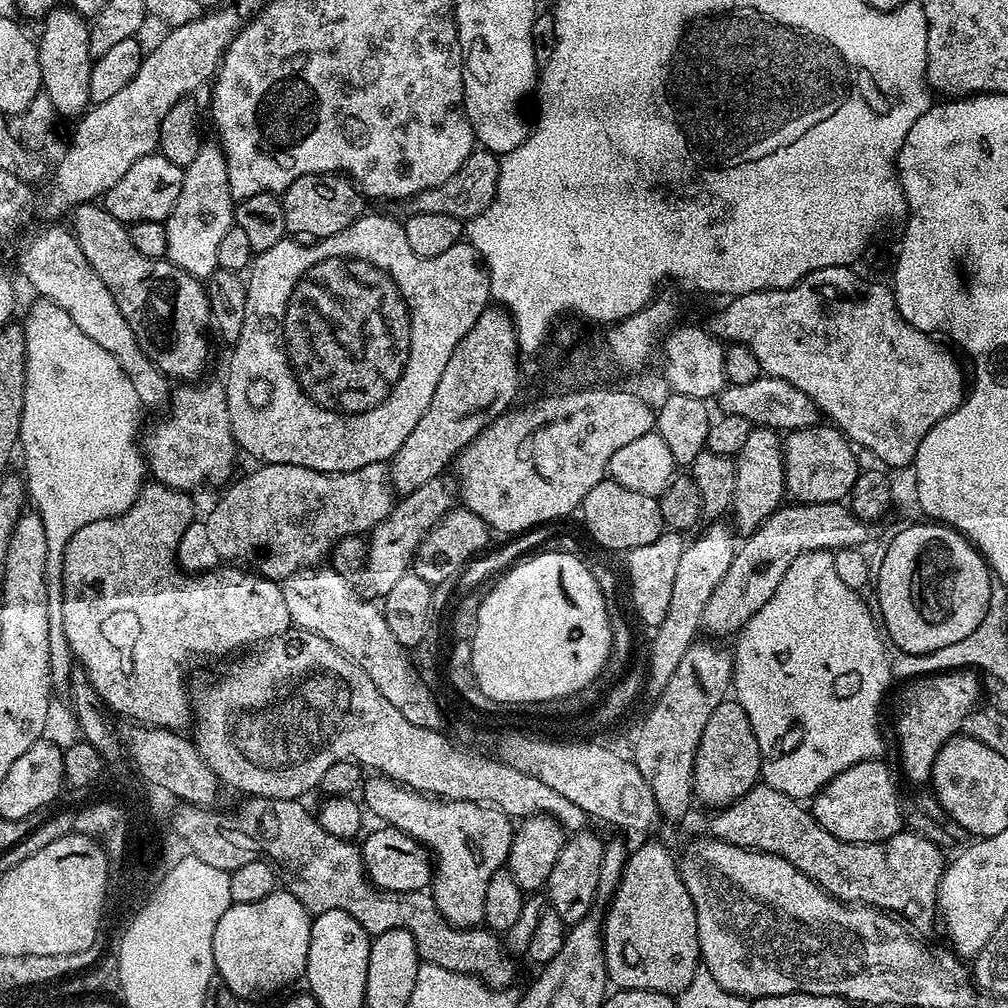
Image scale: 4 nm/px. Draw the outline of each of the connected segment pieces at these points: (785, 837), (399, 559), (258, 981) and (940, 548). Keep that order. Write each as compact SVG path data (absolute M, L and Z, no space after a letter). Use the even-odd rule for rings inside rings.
M757 783L742 799L715 813L711 835L739 848L751 848L754 852L769 852L794 865L799 872L806 874L815 884L824 889L836 900L843 900L849 906L871 906L881 912L895 914L901 921L912 924L928 924L938 912L936 895L940 890L940 880L944 877L946 856L940 853L936 844L915 836L909 830L901 830L882 842L873 844L851 844L834 838L820 825L811 811L804 812L805 805L792 800L786 794L774 790L769 784Z
M443 479L431 480L426 486L418 486L408 496L400 496L393 503L390 514L367 537L368 556L364 567L358 573L358 588L365 597L383 598L390 594L390 589L413 567L416 550L422 538L440 523L447 512L454 507L454 492L444 485ZM360 580L360 584L359 584Z
M286 890L272 892L266 898L258 902L246 902L245 904L231 904L218 918L218 926L214 926L214 966L216 975L230 986L235 996L247 998L247 996L268 996L287 984L292 984L303 977L306 970L306 958L310 950L310 930L313 917Z
M923 522L904 528L888 544L880 560L880 573L876 576L876 604L879 619L887 639L910 655L930 654L942 646L953 645L972 633L972 628L982 622L990 602L988 561L981 556L976 545L954 528L939 522Z

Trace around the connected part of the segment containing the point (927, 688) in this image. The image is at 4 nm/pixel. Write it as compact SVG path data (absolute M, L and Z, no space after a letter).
M971 669L941 671L911 679L908 688L900 696L900 709L896 712L896 736L900 739L900 768L905 778L915 786L925 785L932 776L933 762L936 761L941 746L959 733L963 721L977 707L978 700L972 696L972 680L978 674Z

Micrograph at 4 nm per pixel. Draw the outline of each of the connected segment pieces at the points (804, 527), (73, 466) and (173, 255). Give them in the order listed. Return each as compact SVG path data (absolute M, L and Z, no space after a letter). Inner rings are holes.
M792 502L777 508L774 514L770 514L770 518L766 518L766 522L762 522L762 526L758 526L758 530L743 537L734 554L734 562L730 562L730 570L726 570L722 582L714 586L714 594L710 594L706 610L702 610L701 629L705 633L708 631L712 638L731 637L739 633L744 623L758 614L766 602L770 602L794 558L810 551L832 552L837 548L860 548L868 540L868 528L869 521L859 520L852 513L851 507L840 502Z
M39 303L33 306L28 321L24 320L22 324L25 334L25 396L18 448L20 452L24 451L22 472L26 477L26 492L31 507L40 513L42 528L46 530L52 691L57 697L68 698L72 695L70 674L74 657L62 626L64 551L70 538L74 538L82 526L111 516L121 516L139 498L140 490L146 483L146 461L138 447L142 405L134 386L130 386L130 378L126 378L114 354L102 350L94 338L86 338L86 334L74 326L74 318L70 318L66 310L53 303Z
M201 147L198 158L184 169L182 194L169 214L164 229L168 243L167 259L174 266L186 270L186 274L207 281L220 267L218 246L226 230L234 226L234 197L230 190L230 178L226 170L224 154L219 147Z

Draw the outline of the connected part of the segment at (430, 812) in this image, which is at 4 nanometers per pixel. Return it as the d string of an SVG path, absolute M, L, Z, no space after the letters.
M379 774L373 775L373 780L365 779L362 784L364 800L362 804L369 813L377 816L377 821L386 822L387 827L397 828L419 844L429 849L434 857L434 871L430 891L438 910L452 923L455 928L474 928L484 924L484 907L486 906L486 885L495 872L501 871L507 865L512 834L513 821L499 808L472 804L469 800L446 800L433 798L423 792L414 792L411 788L388 779Z

